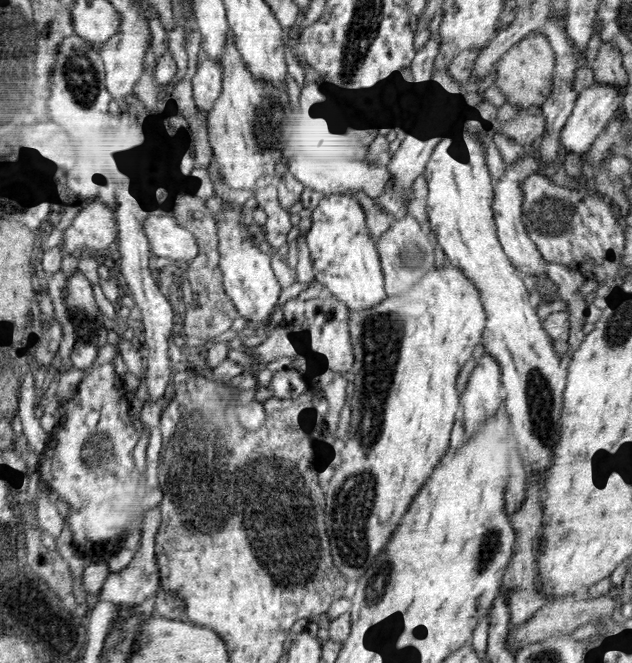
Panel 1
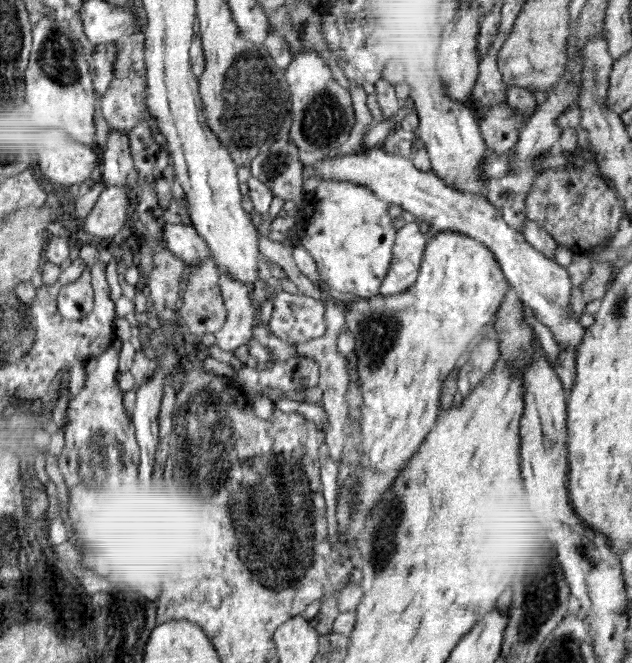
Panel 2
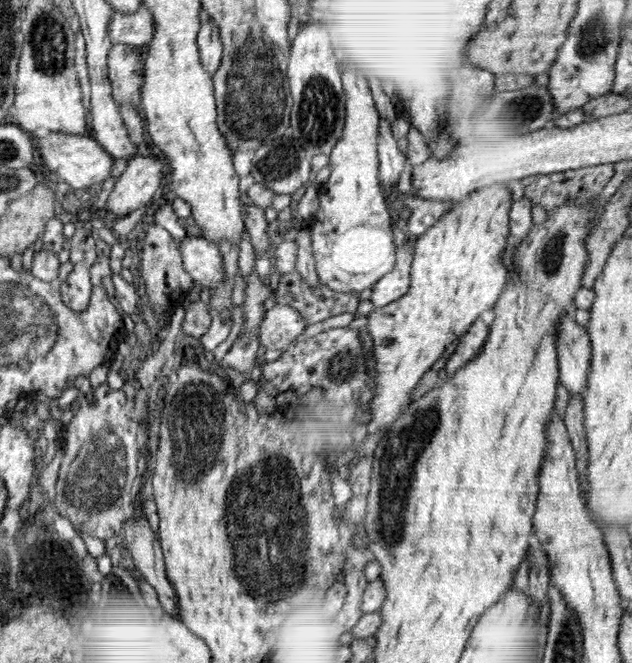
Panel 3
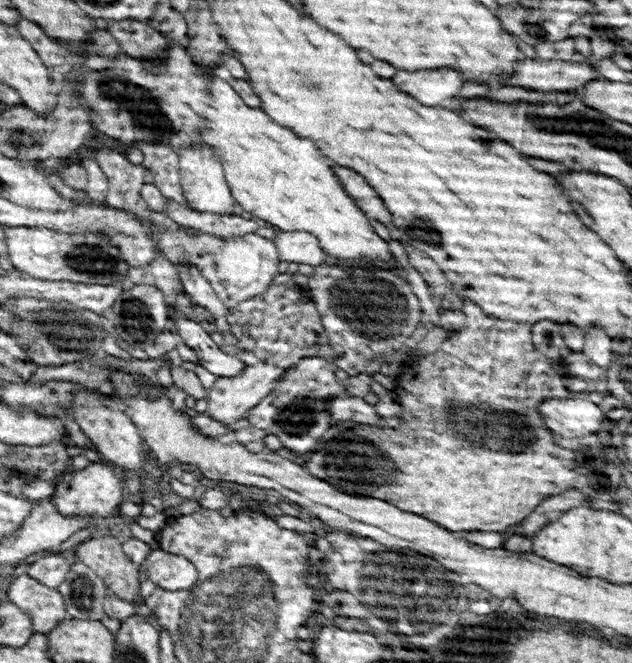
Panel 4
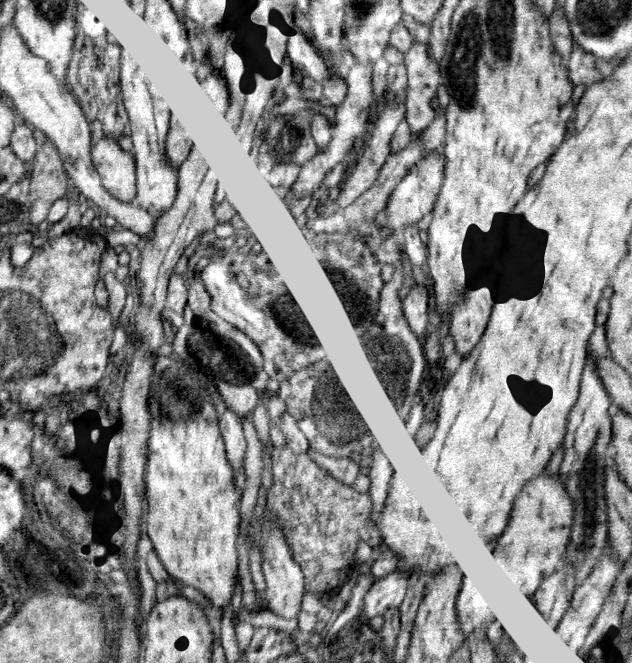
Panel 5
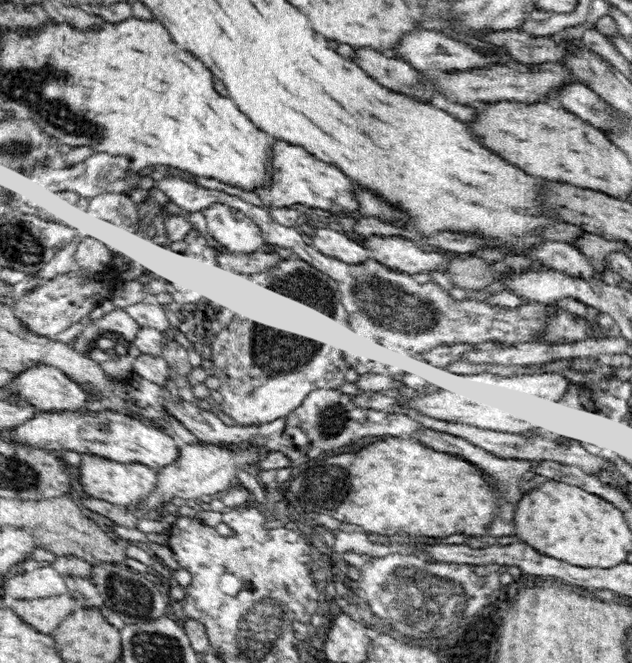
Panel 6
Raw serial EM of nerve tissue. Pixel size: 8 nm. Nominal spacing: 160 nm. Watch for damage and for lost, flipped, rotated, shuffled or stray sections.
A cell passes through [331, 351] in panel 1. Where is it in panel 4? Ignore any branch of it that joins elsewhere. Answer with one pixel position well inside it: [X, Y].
[295, 412]

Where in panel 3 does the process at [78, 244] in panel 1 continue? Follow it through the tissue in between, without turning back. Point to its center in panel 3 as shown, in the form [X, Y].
[143, 176]

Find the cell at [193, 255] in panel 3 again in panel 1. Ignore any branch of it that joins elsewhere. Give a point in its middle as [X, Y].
[171, 242]

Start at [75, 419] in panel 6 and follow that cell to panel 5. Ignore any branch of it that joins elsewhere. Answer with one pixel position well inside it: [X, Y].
[146, 94]

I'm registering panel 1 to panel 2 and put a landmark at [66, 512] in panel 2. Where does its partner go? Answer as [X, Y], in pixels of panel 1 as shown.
[62, 516]

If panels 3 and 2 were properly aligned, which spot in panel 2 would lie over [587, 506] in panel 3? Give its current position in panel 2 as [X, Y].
[587, 486]

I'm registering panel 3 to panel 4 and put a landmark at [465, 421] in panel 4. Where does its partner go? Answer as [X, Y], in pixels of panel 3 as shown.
[263, 510]

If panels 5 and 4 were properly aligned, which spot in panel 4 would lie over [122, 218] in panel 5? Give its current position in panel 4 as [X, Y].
[148, 477]

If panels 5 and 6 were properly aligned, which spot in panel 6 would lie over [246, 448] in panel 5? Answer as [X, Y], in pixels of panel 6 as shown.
[402, 418]

